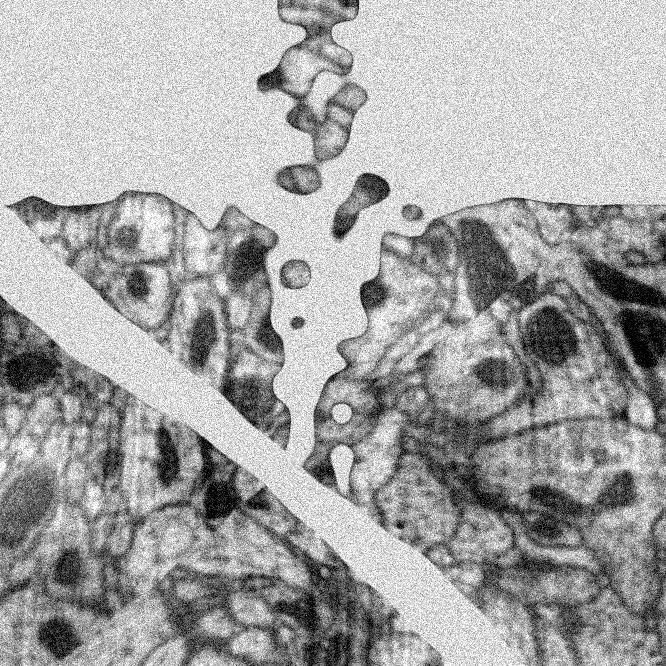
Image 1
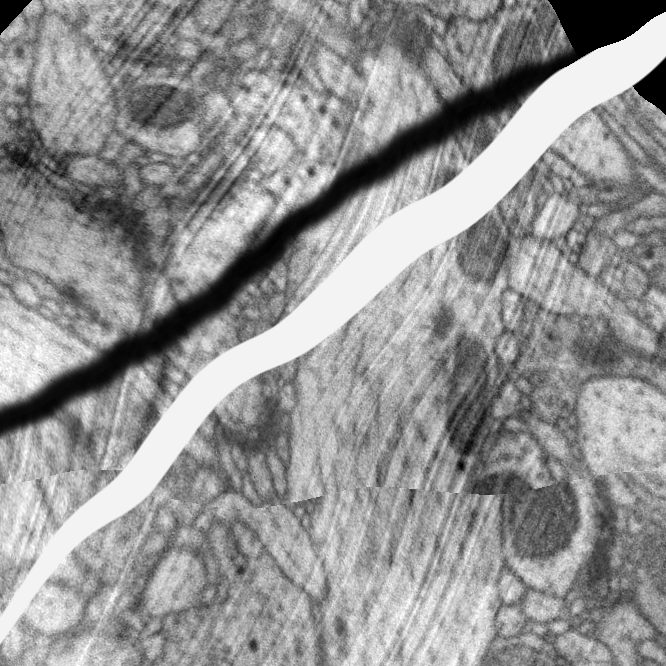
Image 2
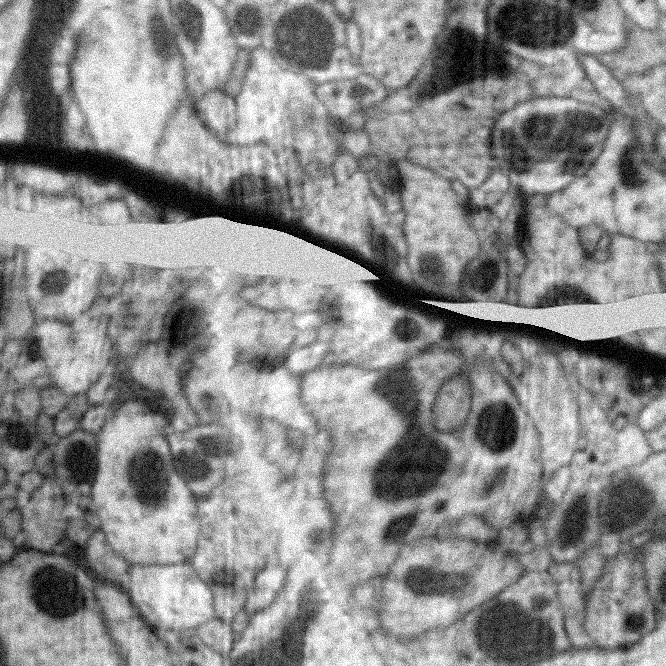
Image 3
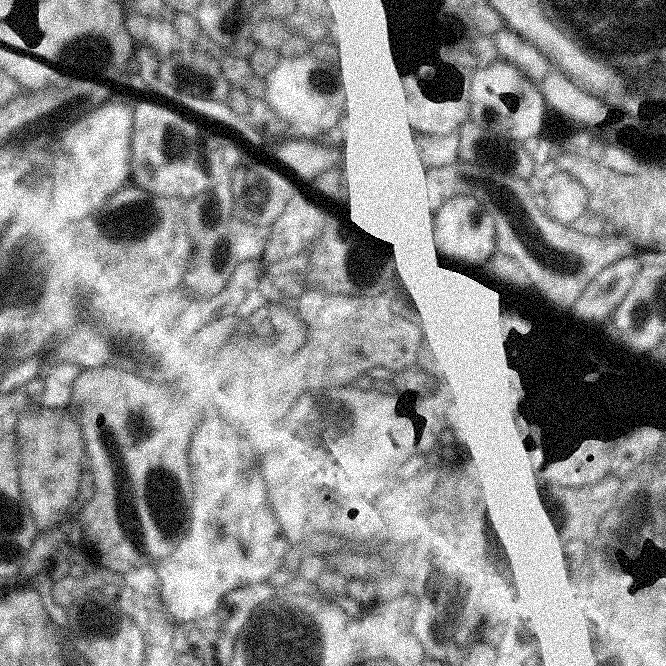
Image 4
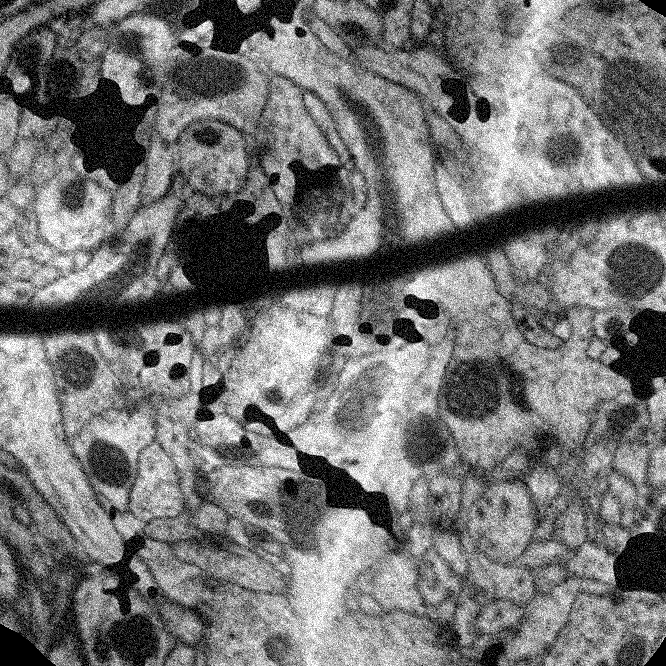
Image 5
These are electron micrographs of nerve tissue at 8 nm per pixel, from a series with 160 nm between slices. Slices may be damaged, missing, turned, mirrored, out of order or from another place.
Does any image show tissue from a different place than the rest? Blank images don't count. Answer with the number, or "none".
2

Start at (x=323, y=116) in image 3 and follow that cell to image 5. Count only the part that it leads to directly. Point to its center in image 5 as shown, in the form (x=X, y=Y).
(x=495, y=385)

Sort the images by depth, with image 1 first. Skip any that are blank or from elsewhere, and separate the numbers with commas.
1, 5, 4, 3

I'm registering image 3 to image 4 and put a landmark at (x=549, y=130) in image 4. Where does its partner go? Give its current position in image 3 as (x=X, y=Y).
(x=48, y=139)

